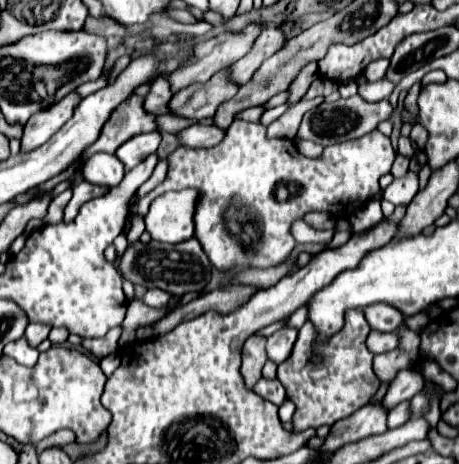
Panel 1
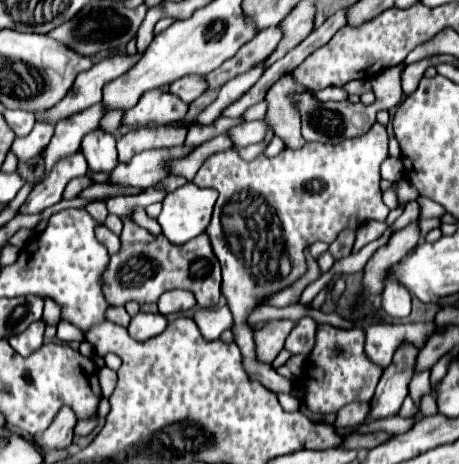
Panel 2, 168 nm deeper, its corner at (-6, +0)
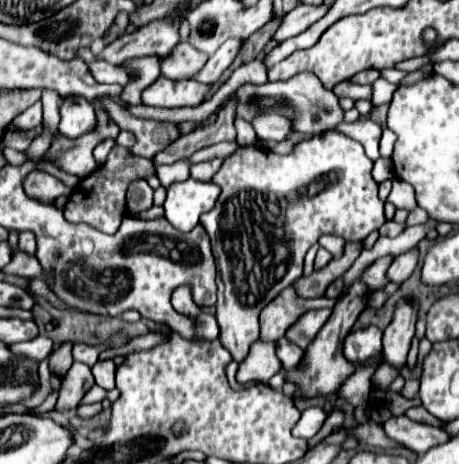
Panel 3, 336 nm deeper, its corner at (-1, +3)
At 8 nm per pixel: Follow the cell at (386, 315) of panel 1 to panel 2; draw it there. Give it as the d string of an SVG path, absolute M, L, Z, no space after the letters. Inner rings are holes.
M393 280L381 292L381 310L391 318L405 318L411 312L411 294Z

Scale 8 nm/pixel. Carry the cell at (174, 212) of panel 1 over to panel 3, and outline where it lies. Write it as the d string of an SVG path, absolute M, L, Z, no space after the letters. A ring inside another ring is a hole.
M186 179L174 183L168 187L168 197L164 201L166 219L178 231L188 233L198 225L200 215L214 207L218 195L220 187L214 185L212 181L206 183L206 181Z

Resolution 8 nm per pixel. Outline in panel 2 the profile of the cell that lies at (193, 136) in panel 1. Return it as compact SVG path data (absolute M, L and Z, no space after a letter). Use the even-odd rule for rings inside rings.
M263 120L259 122L245 122L241 126L233 126L227 130L227 136L229 140L241 148L241 146L249 146L249 144L255 144L255 142L261 142L263 136L267 132L267 124Z

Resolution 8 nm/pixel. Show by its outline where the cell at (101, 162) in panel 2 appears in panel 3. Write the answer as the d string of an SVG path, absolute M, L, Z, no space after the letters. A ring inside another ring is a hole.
M66 97L60 105L60 131L76 139L96 127L96 115L90 101L84 97Z

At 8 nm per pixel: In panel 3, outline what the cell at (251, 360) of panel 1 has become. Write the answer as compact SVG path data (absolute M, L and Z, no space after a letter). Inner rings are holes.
M294 287L284 289L260 313L260 339L278 341L308 309L320 309L320 299L304 299L294 293Z

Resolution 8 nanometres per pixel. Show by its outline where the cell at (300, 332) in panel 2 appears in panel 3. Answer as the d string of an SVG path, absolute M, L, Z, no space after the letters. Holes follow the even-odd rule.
M318 309L318 311L308 311L294 327L288 329L286 337L296 343L298 347L306 349L306 345L310 345L310 341L316 337L316 333L322 329L322 325L328 321L330 317L330 309Z

